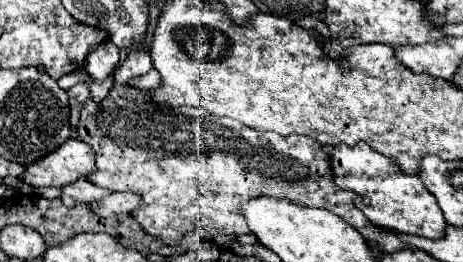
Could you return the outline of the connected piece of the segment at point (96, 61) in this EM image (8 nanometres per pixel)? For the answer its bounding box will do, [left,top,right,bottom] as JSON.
[84,41,120,81]

